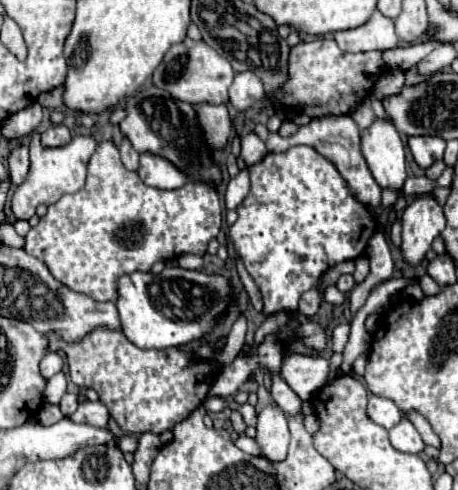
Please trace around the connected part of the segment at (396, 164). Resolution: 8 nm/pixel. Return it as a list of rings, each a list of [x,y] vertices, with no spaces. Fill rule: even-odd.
[[[374,120],[360,138],[362,154],[374,180],[382,188],[402,188],[406,180],[406,156],[400,134],[388,120]]]

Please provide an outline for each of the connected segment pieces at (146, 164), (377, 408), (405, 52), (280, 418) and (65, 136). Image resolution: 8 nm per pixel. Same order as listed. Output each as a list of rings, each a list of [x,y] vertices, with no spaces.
[[[150,152],[140,154],[138,176],[146,186],[160,188],[160,190],[182,188],[188,182],[188,176],[184,176],[184,172],[180,172],[172,162]]]
[[[370,394],[370,398],[368,398],[368,416],[370,416],[370,420],[374,420],[380,426],[392,428],[394,424],[400,422],[402,412],[400,412],[400,408],[396,408],[396,404],[392,400]]]
[[[430,42],[430,44],[408,44],[408,46],[398,46],[392,50],[382,52],[382,62],[384,68],[394,68],[394,70],[406,70],[412,64],[420,62],[426,54],[432,52],[432,48],[436,48],[438,42]]]
[[[268,404],[260,410],[256,432],[256,442],[262,448],[262,456],[272,462],[280,462],[286,458],[290,440],[288,418],[278,404]]]
[[[58,124],[58,126],[50,126],[46,132],[42,132],[42,144],[44,146],[64,146],[68,144],[72,138],[72,132],[64,126],[64,124]]]

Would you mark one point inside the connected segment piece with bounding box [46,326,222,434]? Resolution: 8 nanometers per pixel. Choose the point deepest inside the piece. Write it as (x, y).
(146, 390)

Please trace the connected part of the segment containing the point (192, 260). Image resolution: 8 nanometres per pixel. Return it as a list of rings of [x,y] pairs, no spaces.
[[[184,254],[178,258],[178,266],[186,270],[200,270],[202,268],[202,256],[196,254]]]

